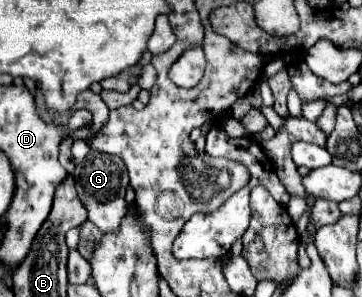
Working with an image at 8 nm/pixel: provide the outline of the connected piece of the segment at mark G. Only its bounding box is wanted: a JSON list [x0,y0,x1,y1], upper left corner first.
[73,152,129,234]

